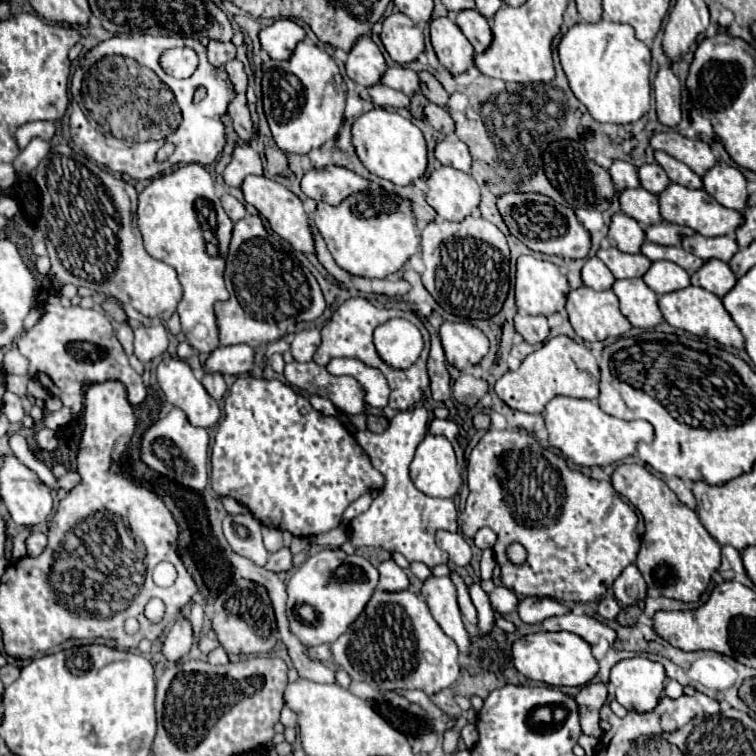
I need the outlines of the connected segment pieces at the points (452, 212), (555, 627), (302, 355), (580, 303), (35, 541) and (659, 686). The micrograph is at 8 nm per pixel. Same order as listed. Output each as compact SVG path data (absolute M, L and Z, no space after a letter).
M441 167L427 177L427 185L427 203L447 221L463 221L479 209L479 185L463 171Z
M565 613L561 617L549 617L541 623L543 631L569 631L579 637L583 637L589 645L597 645L601 639L607 639L609 643L615 641L615 631L609 629L605 623L587 617L587 615L575 615Z
M309 329L309 331L301 331L295 335L295 339L291 341L291 353L295 357L295 361L311 361L313 353L317 351L317 347L321 345L321 335L319 329Z
M585 285L571 289L567 297L567 315L583 341L623 337L631 329L631 323L619 311L619 299L613 291L595 291Z
M33 531L31 535L29 535L29 539L27 539L27 553L31 555L31 557L37 557L39 553L43 553L43 549L47 547L47 535L43 533L43 531Z
M633 657L619 661L611 669L611 685L615 687L615 697L617 701L627 709L627 711L637 711L637 713L647 713L655 709L659 703L659 697L665 687L665 669L659 661L649 661L645 657Z

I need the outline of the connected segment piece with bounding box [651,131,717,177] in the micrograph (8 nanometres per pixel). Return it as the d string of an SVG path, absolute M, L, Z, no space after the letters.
M677 131L657 133L651 139L651 147L655 151L665 151L667 155L675 157L677 161L685 163L689 169L693 169L699 177L707 173L711 167L717 165L717 159L711 151L711 147L699 139L687 139Z

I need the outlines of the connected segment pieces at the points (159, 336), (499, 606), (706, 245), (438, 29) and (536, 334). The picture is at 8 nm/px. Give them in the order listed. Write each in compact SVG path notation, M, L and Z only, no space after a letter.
M153 321L153 325L137 327L133 333L135 333L135 339L133 339L135 355L143 363L147 363L147 361L151 361L151 359L155 359L155 357L159 357L159 355L163 355L167 351L169 333L163 327L163 323Z
M495 587L491 593L489 593L489 601L491 601L491 607L501 613L501 615L509 615L517 609L517 595L513 591L509 591L507 587Z
M699 233L691 235L691 237L685 237L681 241L681 247L697 257L701 257L703 261L709 261L709 259L719 259L719 261L725 261L729 263L731 257L739 251L739 245L733 237L727 237L727 235L721 235L721 237L703 237Z
M449 17L431 21L431 43L441 65L451 75L459 75L473 67L475 49Z
M517 313L515 315L515 329L523 335L523 339L531 345L539 345L549 337L549 325L547 317L543 315L527 315Z

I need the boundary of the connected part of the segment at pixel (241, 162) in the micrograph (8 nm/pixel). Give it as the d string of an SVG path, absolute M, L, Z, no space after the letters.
M241 145L233 151L233 161L223 171L223 181L231 187L241 187L247 175L263 175L263 165L251 147Z

